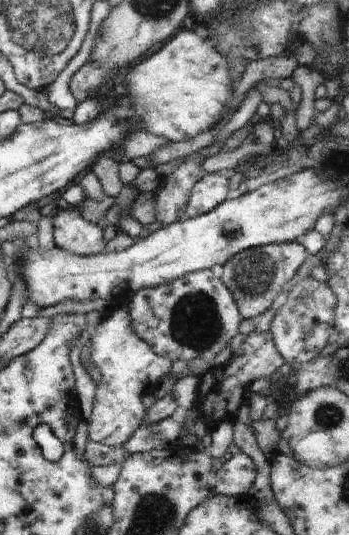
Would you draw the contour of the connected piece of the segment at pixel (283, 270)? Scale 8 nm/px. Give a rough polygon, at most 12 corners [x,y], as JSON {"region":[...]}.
{"region":[[297,241],[234,254],[220,279],[260,318],[309,253]]}

